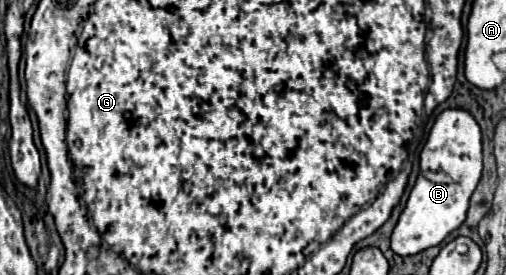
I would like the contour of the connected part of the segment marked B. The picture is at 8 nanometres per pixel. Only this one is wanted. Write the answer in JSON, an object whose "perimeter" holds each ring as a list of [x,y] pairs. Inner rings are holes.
{"perimeter":[[[444,110],[430,130],[420,156],[420,176],[392,232],[392,252],[414,256],[438,246],[466,218],[468,202],[482,176],[482,132],[466,110]]]}

